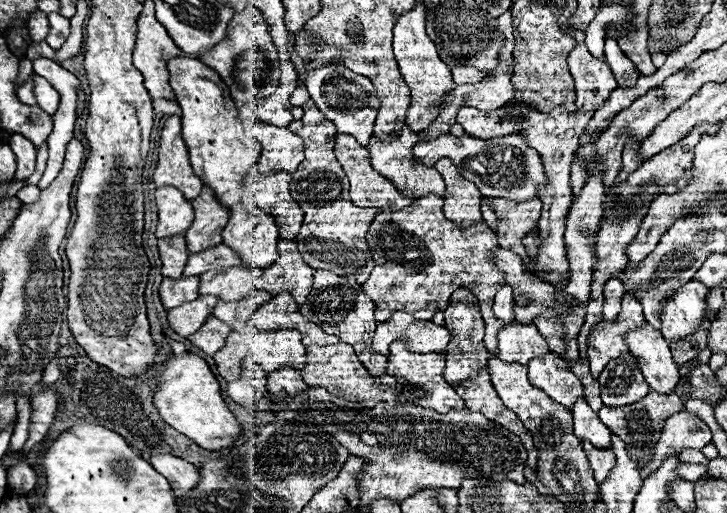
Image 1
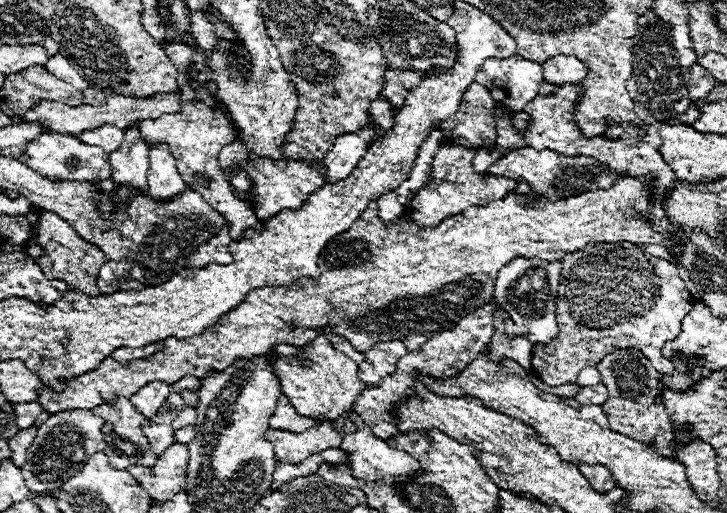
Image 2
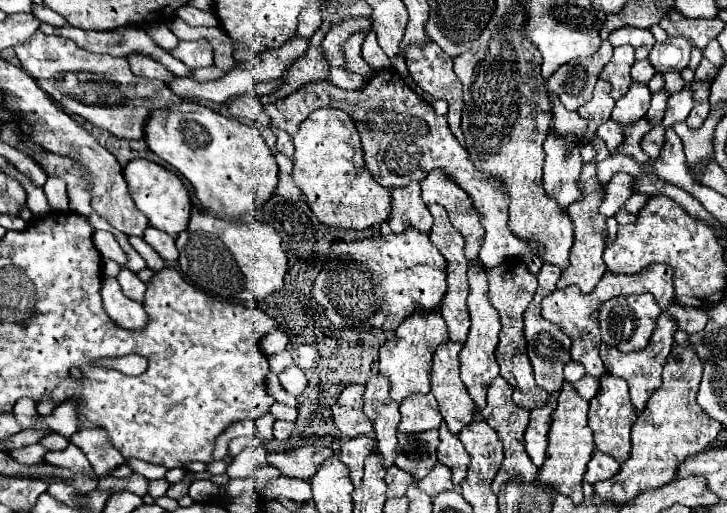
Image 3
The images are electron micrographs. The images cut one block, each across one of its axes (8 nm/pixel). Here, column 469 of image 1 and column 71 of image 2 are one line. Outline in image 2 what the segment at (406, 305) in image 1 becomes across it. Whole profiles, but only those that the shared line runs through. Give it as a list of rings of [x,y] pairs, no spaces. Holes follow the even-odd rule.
[[[42,210],[38,222],[34,224],[32,230],[36,232],[37,243],[44,248],[44,256],[36,260],[38,266],[44,270],[44,274],[48,274],[48,278],[60,278],[60,280],[68,282],[68,286],[72,290],[78,288],[84,294],[98,296],[96,276],[100,272],[100,264],[106,262],[106,256],[100,250],[96,250],[96,246],[82,240],[74,232],[74,228],[54,212],[44,212]]]

